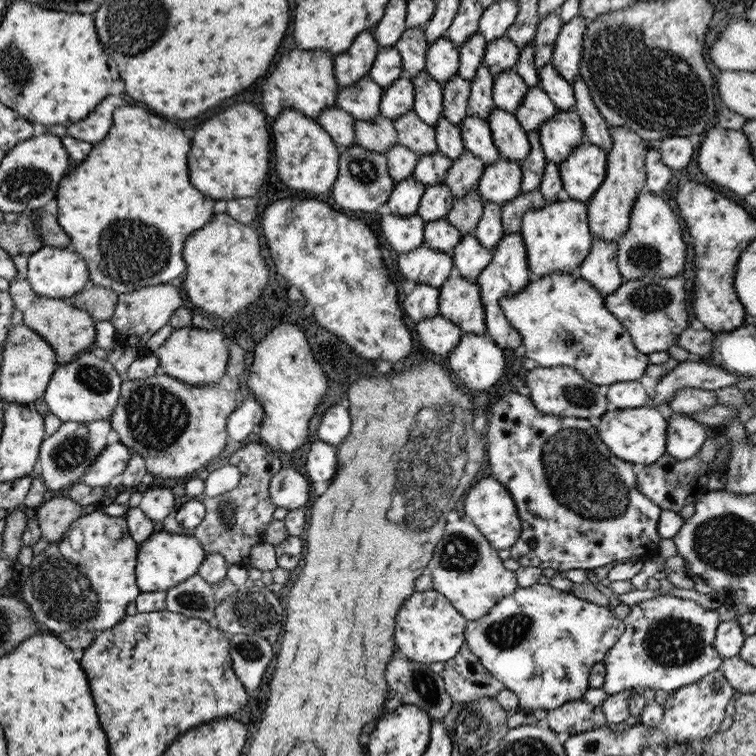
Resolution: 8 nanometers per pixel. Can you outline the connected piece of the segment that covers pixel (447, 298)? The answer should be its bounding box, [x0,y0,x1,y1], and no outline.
[438,270,486,336]

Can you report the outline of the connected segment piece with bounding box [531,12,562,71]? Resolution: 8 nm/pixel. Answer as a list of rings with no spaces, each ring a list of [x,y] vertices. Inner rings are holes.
[[[549,12],[543,18],[540,18],[535,28],[535,34],[531,42],[534,48],[533,64],[538,71],[543,64],[551,62],[551,54],[553,54],[553,46],[555,46],[555,38],[561,30],[562,22],[556,13]]]

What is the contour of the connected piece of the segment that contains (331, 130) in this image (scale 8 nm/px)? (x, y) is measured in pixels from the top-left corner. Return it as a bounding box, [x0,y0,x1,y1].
[316,106,355,152]

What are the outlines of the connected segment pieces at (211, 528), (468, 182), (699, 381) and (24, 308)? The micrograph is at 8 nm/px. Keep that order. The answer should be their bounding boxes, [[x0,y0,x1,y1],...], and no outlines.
[[162,444,281,564],[444,152,484,198],[649,359,739,406],[7,276,95,365]]

